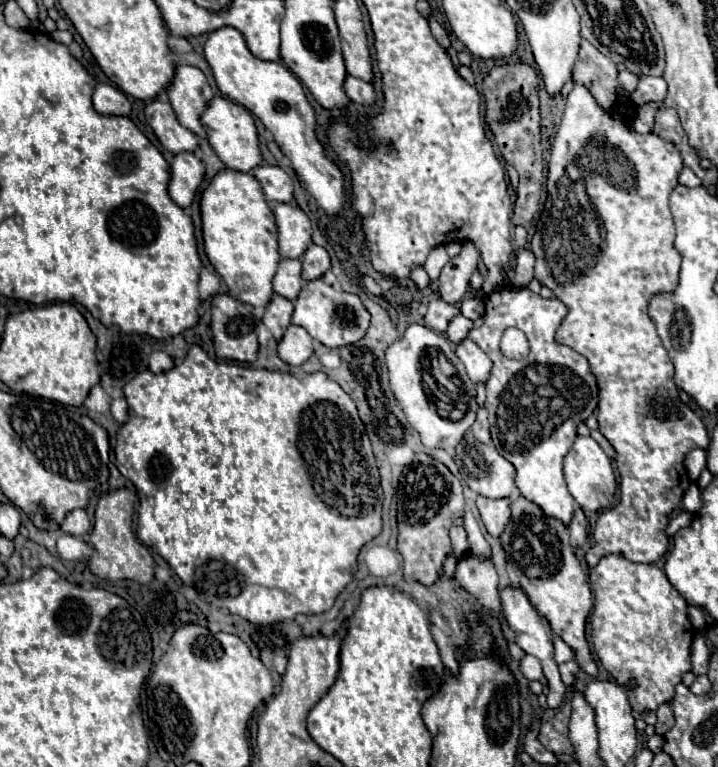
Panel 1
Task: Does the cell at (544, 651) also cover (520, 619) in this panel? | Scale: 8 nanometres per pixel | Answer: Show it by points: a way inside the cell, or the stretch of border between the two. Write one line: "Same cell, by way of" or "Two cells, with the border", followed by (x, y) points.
Same cell, by way of (537, 630)

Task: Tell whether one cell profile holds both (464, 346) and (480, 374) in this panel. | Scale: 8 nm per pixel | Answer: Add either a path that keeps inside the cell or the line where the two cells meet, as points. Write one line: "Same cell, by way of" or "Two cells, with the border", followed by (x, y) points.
Same cell, by way of (478, 357)

